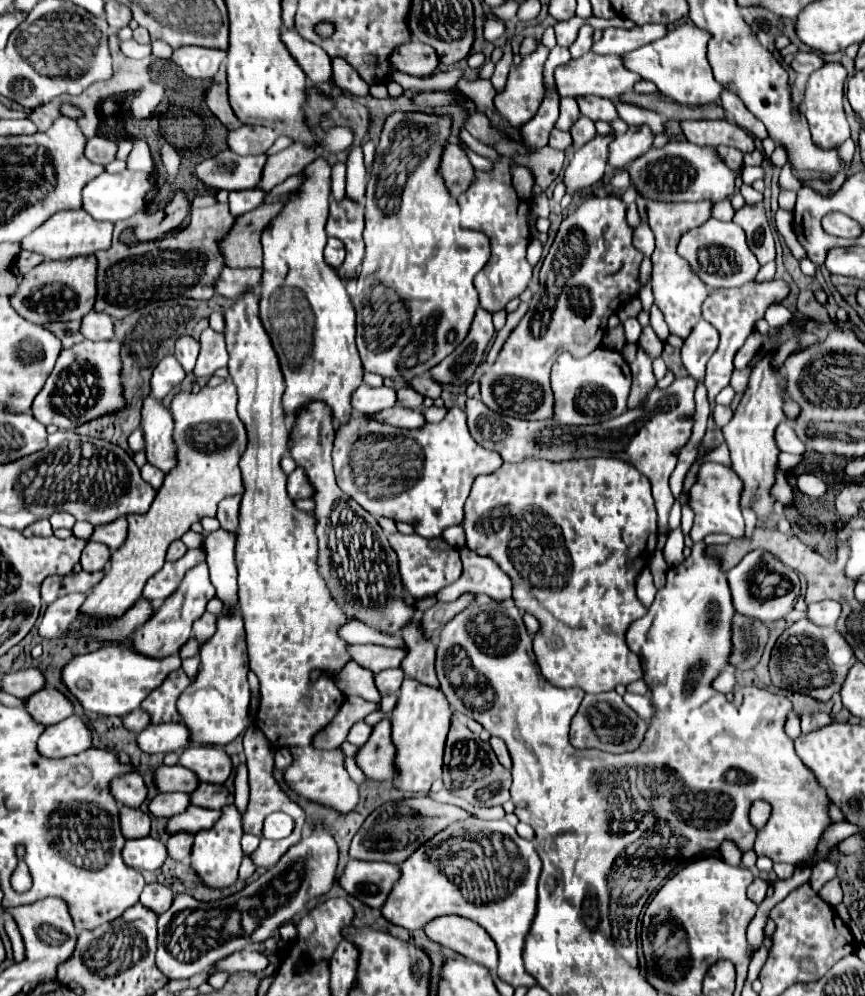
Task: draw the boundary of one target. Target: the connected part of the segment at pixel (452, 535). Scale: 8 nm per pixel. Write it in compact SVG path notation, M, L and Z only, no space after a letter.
M451 526L443 532L443 536L447 538L447 542L451 542L451 546L455 548L461 548L465 544L465 532L461 526Z

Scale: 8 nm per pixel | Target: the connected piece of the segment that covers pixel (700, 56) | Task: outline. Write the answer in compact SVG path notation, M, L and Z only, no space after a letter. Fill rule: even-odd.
M683 24L675 30L669 30L661 40L655 40L639 50L633 50L623 56L625 66L637 74L643 76L643 80L651 80L659 92L667 98L673 98L675 102L697 106L697 104L715 104L721 100L721 90L727 86L721 86L709 68L707 62L707 44L711 34L705 30Z

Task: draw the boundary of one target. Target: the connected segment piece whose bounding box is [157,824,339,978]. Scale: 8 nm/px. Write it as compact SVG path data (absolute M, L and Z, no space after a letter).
M315 824L307 838L303 838L299 844L291 846L285 856L269 868L263 876L259 876L255 882L247 884L243 890L215 900L215 902L199 902L189 894L177 894L171 908L159 916L159 940L157 940L157 968L167 978L191 978L197 972L209 970L217 960L229 956L235 950L243 950L245 942L263 942L275 932L283 922L291 920L309 898L321 896L331 890L333 878L337 872L337 844L331 836L331 832L323 824Z

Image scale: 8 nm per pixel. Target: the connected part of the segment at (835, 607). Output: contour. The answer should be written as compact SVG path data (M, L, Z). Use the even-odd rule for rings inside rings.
M822 600L817 605L811 605L807 608L807 617L815 624L835 626L839 616L841 616L841 604L835 600Z

